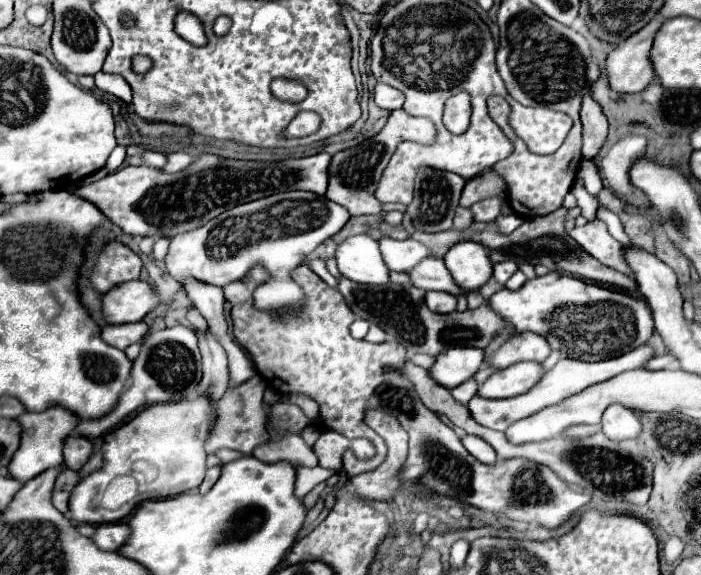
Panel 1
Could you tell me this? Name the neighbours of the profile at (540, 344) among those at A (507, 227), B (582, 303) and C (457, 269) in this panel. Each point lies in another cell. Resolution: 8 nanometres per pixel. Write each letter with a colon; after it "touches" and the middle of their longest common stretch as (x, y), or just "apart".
A: apart
B: touches (540, 335)
C: apart

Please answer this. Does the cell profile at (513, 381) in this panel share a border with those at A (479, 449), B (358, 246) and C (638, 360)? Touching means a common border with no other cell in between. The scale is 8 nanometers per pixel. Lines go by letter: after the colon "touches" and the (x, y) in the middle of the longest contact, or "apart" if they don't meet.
A: apart
B: apart
C: touches (512, 396)

